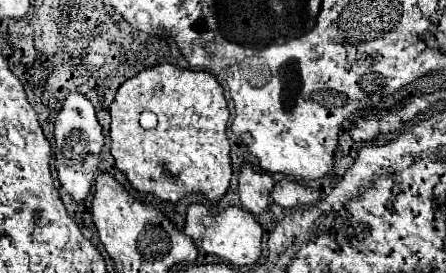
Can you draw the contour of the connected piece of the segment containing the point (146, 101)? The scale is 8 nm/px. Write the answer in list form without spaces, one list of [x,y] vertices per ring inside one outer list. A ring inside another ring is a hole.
[[[169,63],[145,69],[119,87],[111,105],[111,155],[115,157],[115,167],[127,175],[137,191],[153,193],[161,201],[177,203],[187,193],[203,193],[211,203],[217,203],[225,195],[231,179],[227,121],[229,109],[223,87],[211,73],[179,69]],[[143,111],[157,115],[157,127],[143,129],[139,125],[139,115]]]

